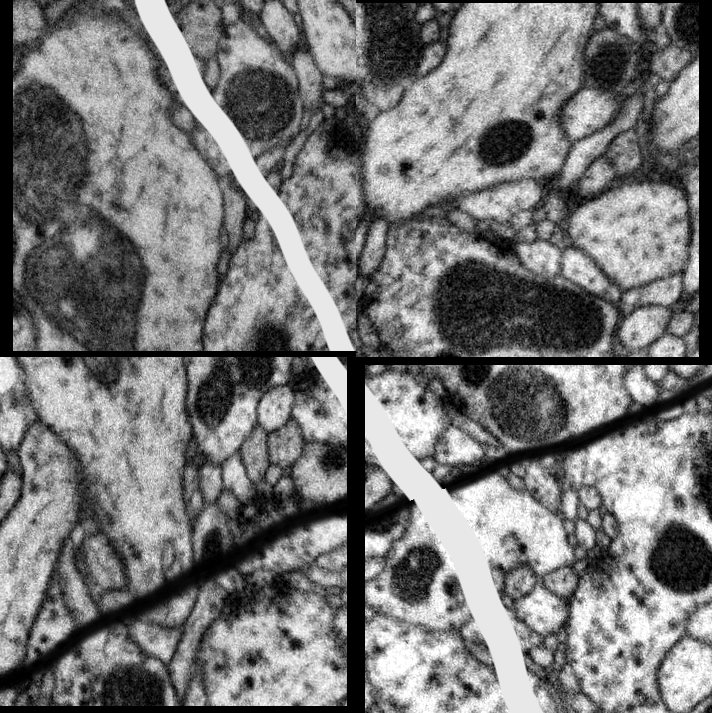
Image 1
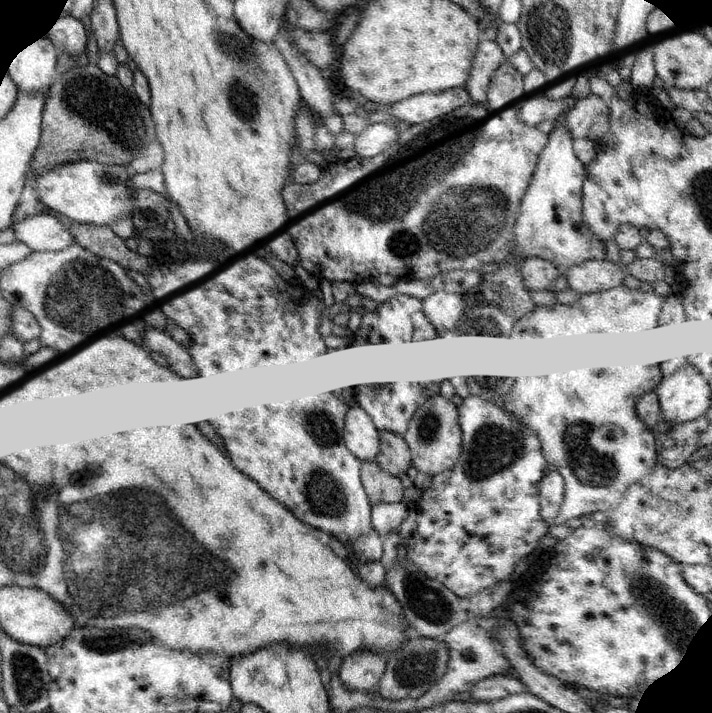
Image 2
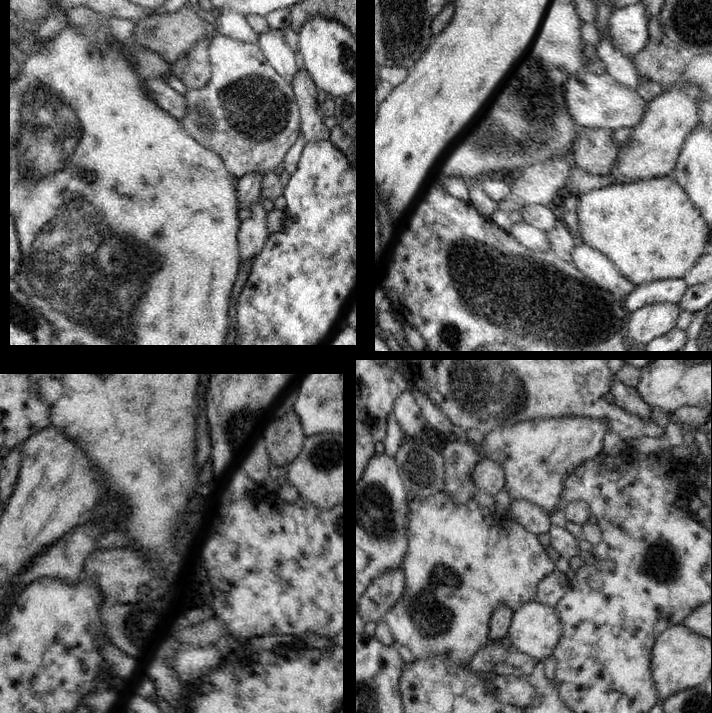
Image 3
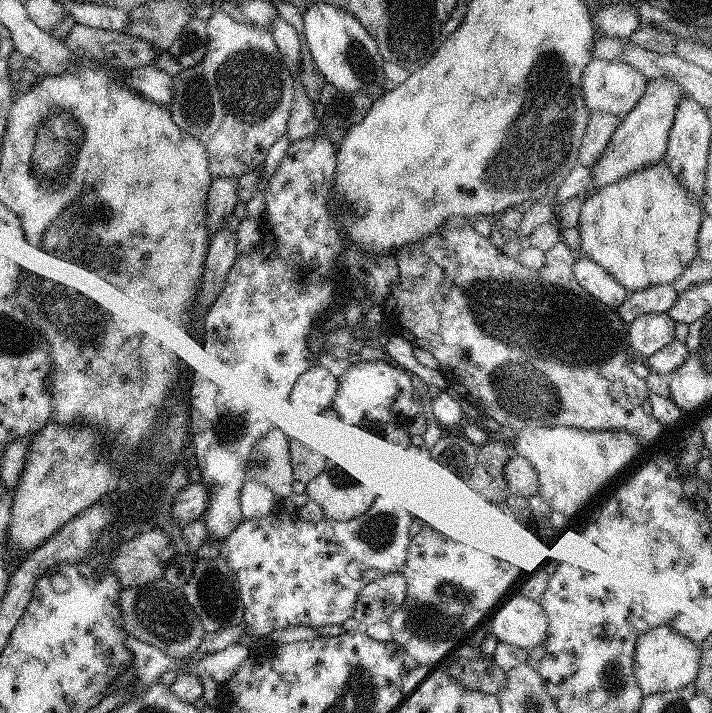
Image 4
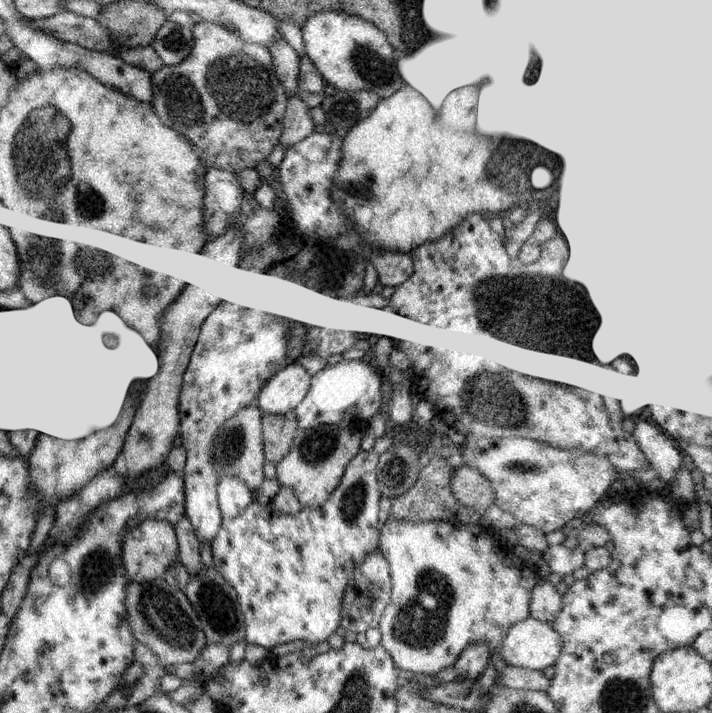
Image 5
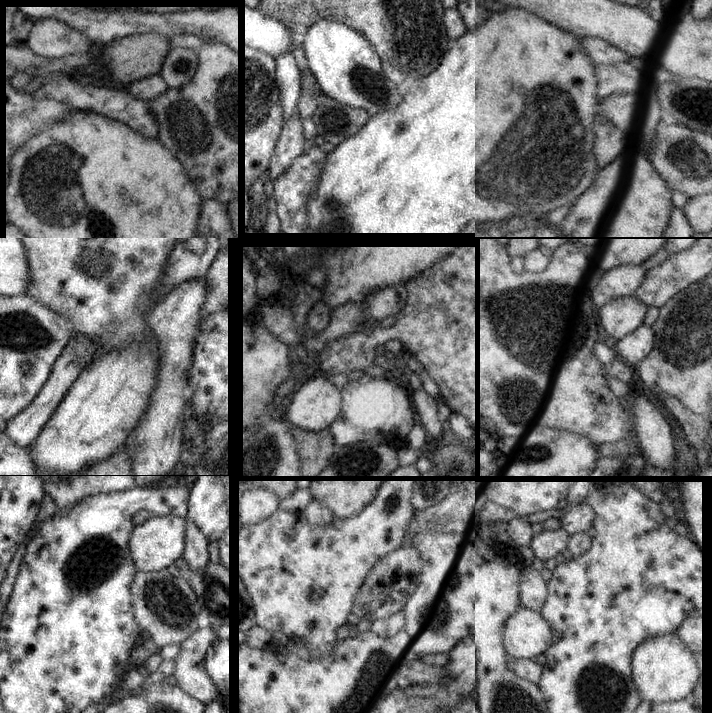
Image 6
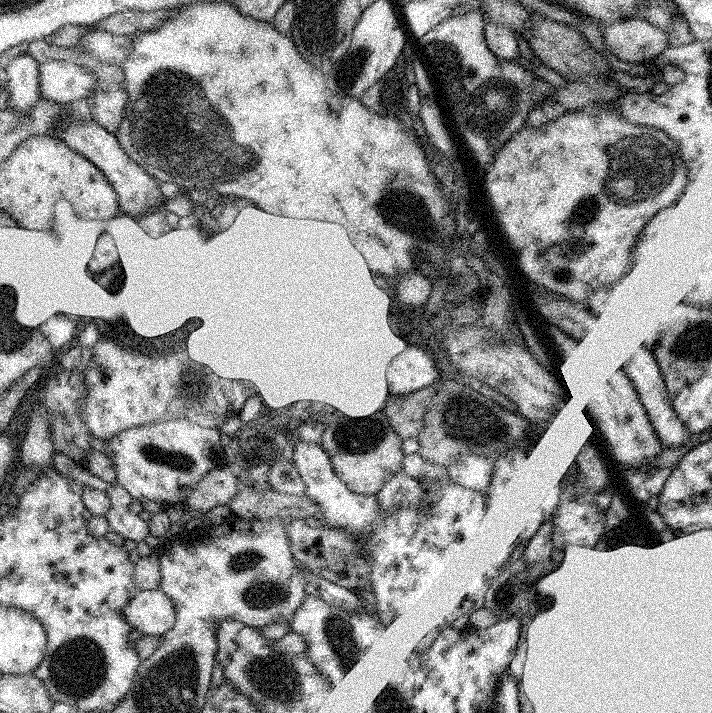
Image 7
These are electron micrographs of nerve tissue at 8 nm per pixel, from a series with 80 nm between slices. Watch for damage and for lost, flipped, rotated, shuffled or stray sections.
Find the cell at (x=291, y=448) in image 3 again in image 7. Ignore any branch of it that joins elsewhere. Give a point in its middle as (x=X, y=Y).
(x=405, y=411)

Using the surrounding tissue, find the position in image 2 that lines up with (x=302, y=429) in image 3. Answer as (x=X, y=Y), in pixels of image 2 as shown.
(x=395, y=437)

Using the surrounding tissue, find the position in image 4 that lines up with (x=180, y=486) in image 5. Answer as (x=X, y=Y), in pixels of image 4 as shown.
(x=193, y=499)

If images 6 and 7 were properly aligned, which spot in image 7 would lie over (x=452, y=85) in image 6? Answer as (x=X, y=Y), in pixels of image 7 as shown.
(x=286, y=76)

